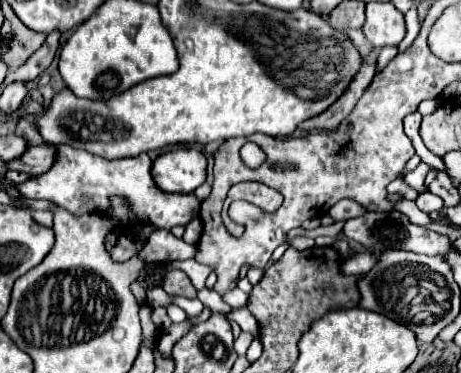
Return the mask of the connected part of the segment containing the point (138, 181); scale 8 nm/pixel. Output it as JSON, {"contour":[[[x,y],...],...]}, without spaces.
{"contour":[[[56,146],[58,162],[40,176],[30,178],[24,184],[18,184],[18,190],[34,200],[52,200],[58,206],[66,206],[66,210],[76,214],[88,214],[90,208],[98,208],[98,212],[108,210],[108,196],[122,194],[130,200],[132,210],[138,214],[142,224],[154,224],[158,228],[170,230],[172,226],[186,226],[192,216],[200,210],[200,200],[194,194],[170,194],[156,186],[150,176],[152,160],[148,154],[138,154],[134,158],[106,160],[98,158],[86,150],[76,150],[72,146]]]}

